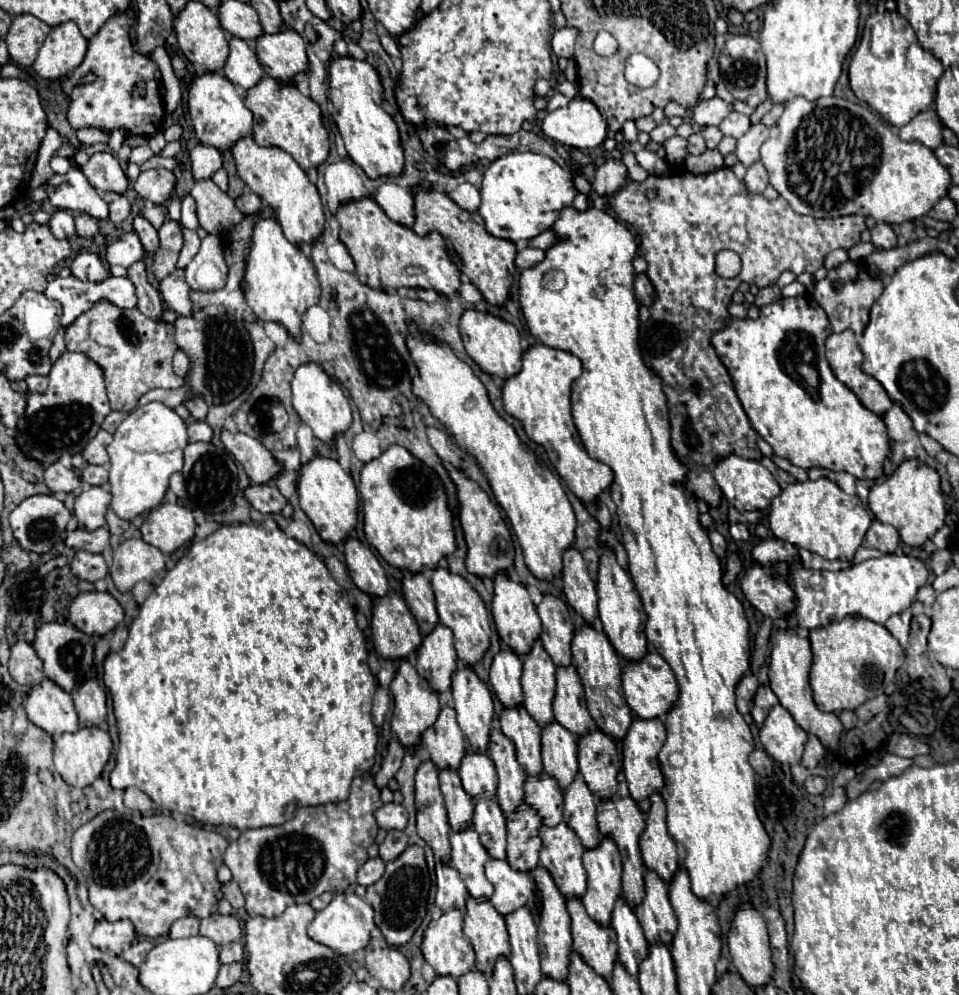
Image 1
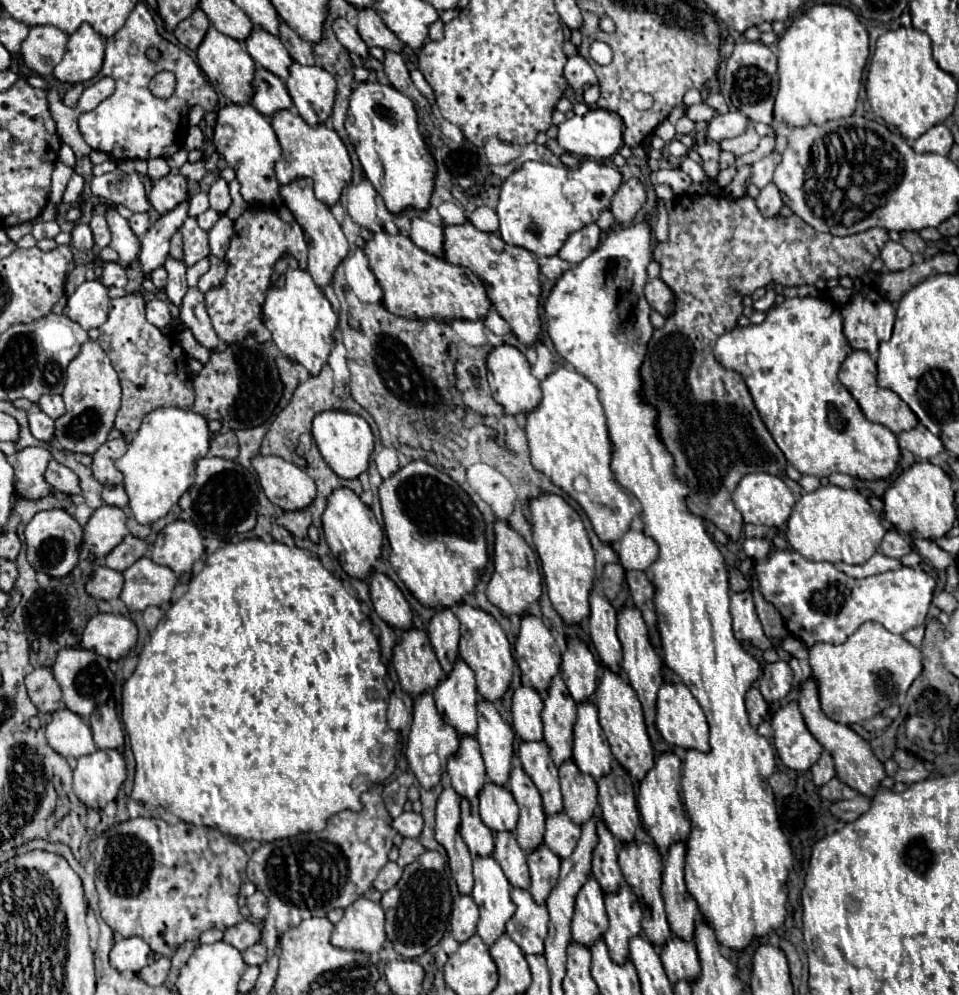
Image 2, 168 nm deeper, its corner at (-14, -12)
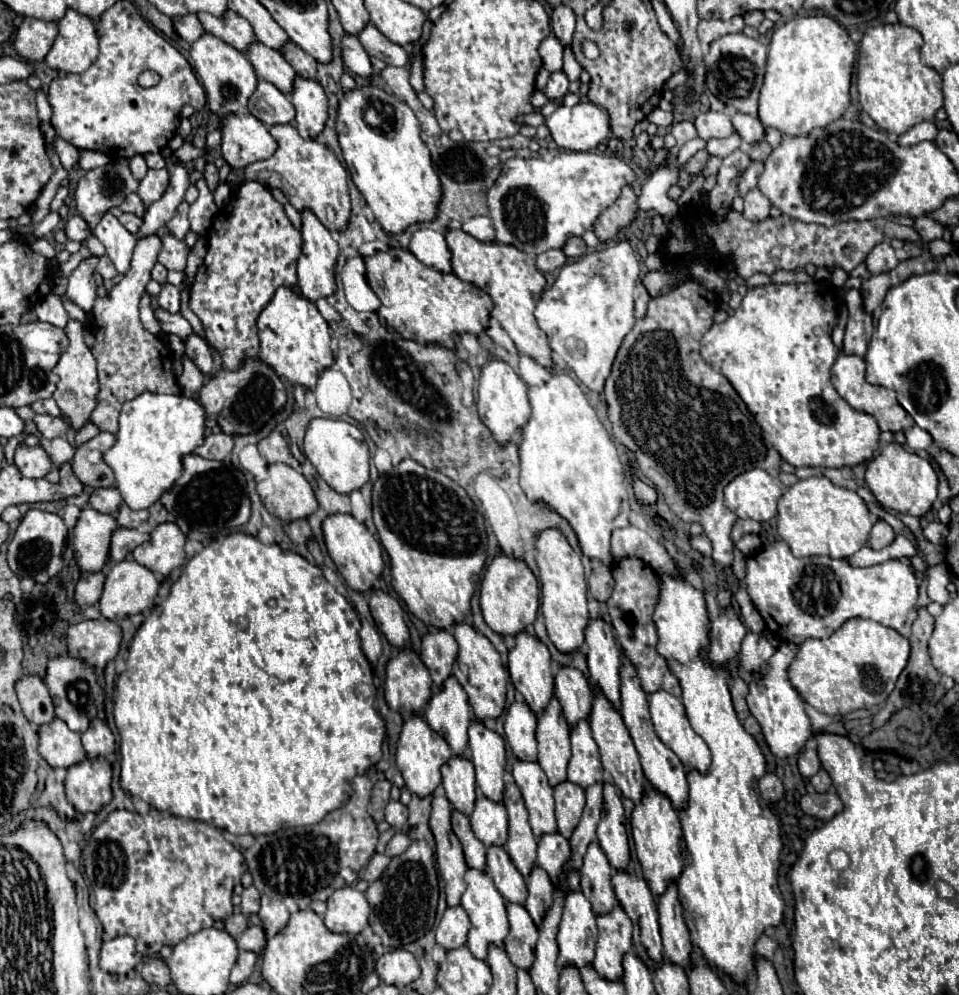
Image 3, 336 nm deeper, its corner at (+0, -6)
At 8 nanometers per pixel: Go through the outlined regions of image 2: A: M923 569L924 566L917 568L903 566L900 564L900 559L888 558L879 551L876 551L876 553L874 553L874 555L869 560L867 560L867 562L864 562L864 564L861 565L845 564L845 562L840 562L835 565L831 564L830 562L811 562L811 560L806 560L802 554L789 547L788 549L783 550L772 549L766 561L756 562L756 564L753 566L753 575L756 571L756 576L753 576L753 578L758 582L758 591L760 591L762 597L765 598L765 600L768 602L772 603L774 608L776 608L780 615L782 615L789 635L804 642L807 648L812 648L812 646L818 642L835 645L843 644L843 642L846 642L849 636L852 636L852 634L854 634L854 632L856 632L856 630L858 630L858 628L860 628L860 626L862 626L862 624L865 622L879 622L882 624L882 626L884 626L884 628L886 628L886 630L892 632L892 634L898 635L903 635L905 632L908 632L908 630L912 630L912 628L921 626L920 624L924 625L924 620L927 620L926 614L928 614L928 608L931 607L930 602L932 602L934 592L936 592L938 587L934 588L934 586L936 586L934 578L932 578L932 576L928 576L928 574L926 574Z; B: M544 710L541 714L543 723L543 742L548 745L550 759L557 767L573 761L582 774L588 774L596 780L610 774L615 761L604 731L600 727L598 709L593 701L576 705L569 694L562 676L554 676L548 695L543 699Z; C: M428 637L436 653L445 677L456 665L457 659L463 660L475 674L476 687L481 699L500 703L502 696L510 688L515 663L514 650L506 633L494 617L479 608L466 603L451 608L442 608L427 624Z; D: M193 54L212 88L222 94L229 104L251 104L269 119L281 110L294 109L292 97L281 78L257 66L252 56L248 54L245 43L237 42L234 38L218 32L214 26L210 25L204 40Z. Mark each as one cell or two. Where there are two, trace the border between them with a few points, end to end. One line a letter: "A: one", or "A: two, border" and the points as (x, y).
A: two, border (835, 564), (841, 571), (857, 578), (902, 567)
B: two, border (577, 705), (575, 724), (572, 728), (573, 760)
C: two, border (453, 609), (453, 613), (459, 623), (459, 658)
D: two, border (257, 66), (253, 78), (255, 91), (251, 97), (251, 103)

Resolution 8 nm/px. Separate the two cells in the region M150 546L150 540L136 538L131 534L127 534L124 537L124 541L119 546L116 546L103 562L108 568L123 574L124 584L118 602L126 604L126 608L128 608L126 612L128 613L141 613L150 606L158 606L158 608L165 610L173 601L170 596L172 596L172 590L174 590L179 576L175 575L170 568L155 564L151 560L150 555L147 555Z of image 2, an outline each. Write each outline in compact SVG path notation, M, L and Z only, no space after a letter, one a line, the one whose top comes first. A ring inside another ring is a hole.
M127 534L124 537L124 541L116 546L106 559L104 560L104 565L117 572L124 572L129 566L132 566L140 560L140 558L147 556L150 550L151 542L148 539L141 539Z
M150 555L140 558L122 572L124 584L118 602L126 604L126 612L143 612L150 606L167 609L179 576L170 568L155 564Z

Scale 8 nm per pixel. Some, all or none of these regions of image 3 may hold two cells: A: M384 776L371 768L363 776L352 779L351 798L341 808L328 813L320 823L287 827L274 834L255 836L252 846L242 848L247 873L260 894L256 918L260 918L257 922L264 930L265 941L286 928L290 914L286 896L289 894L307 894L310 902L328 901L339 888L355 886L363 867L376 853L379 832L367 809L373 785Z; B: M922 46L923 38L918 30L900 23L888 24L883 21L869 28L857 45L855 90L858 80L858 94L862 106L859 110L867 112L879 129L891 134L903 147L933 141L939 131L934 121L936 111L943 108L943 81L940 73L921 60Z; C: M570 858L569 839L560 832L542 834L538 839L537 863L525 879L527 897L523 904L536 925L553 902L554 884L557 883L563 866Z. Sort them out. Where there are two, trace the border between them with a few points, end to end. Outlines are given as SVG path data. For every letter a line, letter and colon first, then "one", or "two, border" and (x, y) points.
A: one
B: two, border (933, 121), (923, 120), (915, 123), (895, 137)
C: two, border (537, 862), (547, 873), (553, 884)

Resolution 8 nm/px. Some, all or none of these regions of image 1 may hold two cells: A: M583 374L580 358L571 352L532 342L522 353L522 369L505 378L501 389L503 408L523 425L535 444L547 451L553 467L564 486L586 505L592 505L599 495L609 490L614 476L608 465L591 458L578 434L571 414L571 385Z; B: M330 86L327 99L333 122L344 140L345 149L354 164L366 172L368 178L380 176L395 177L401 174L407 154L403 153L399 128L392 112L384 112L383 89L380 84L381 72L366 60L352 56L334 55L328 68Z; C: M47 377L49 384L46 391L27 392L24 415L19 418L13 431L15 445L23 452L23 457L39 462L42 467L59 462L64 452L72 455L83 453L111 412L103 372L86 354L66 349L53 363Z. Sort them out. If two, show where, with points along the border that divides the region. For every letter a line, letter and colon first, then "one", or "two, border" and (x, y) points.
A: one
B: one
C: one

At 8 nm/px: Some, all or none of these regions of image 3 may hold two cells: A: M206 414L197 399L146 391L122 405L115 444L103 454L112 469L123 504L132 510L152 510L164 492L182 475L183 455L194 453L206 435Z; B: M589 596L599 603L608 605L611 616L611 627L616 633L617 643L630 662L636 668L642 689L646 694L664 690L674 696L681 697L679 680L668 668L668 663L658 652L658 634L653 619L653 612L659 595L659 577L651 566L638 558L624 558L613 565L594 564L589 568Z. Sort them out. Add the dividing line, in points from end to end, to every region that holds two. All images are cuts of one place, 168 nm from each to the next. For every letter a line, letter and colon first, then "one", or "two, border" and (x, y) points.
A: one
B: two, border (611, 566), (610, 570), (614, 584), (606, 602)

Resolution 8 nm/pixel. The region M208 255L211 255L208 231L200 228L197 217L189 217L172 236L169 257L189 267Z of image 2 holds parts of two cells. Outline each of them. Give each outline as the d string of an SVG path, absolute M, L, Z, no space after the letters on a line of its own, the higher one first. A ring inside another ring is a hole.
M189 217L179 228L183 238L183 263L187 267L211 255L208 231L198 225L197 217Z
M180 231L175 232L172 236L169 257L183 262L183 238L180 235Z

